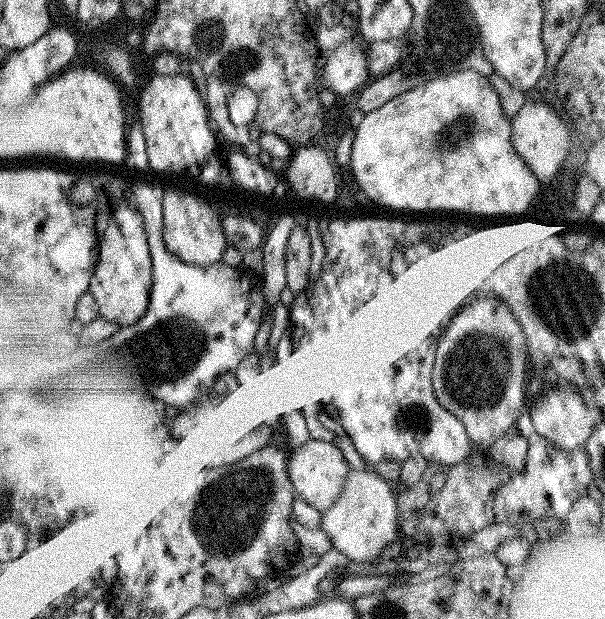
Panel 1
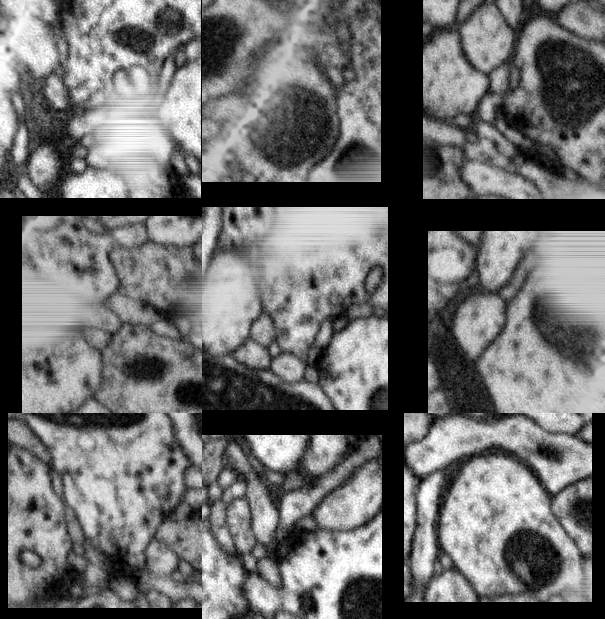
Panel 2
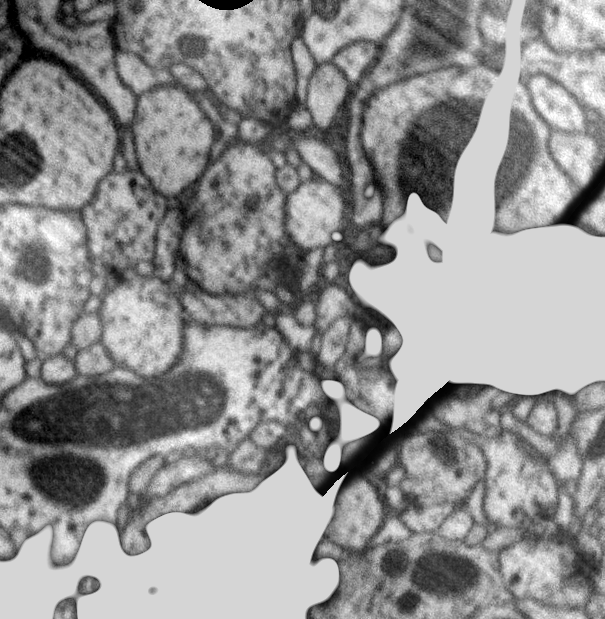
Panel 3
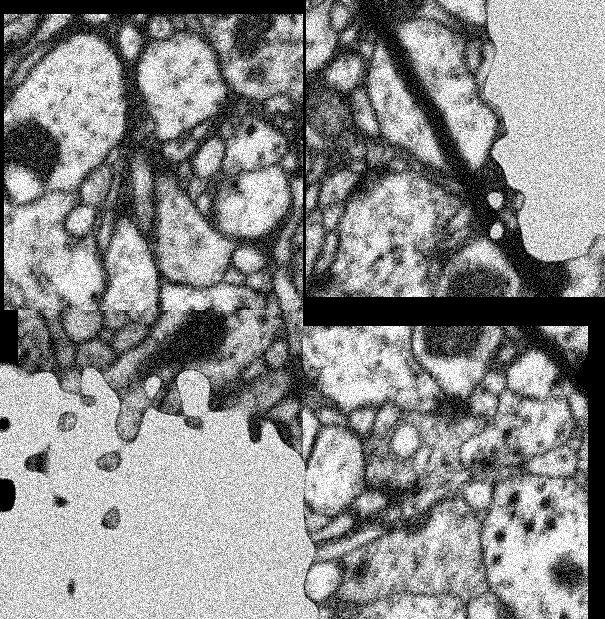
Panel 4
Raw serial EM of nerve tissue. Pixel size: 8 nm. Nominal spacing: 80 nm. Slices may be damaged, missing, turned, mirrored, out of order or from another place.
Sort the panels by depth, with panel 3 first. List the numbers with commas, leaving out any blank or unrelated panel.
3, 2, 1, 4

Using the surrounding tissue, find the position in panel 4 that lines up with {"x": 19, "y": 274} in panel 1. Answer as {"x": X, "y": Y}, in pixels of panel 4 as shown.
{"x": 25, "y": 301}

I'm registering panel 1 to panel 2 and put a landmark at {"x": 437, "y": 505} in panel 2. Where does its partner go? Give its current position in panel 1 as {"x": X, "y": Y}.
{"x": 126, "y": 127}

